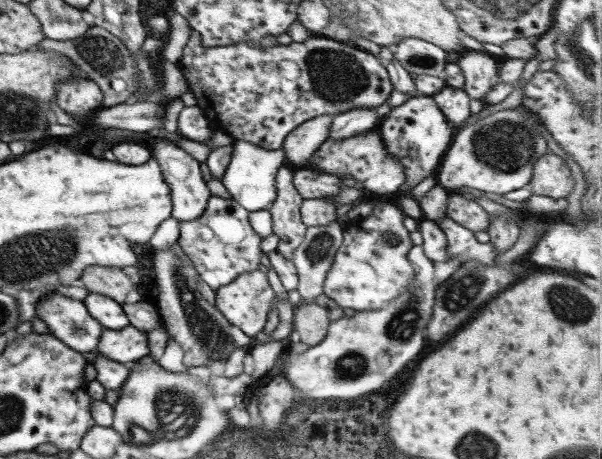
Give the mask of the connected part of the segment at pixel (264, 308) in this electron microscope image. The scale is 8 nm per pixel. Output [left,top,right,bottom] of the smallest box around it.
[215,269,277,339]

